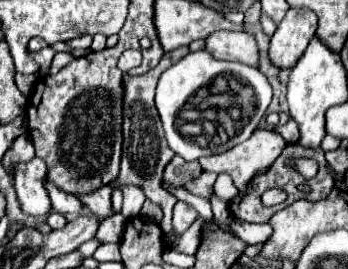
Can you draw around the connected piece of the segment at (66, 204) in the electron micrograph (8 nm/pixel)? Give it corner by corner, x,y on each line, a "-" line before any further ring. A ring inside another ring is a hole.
45,181
45,185
47,185
49,197
51,197
51,203
53,203
53,211
59,211
63,215
73,215
73,217
83,215
85,207
83,207
83,203
79,203
79,199
75,195
67,195
47,181

